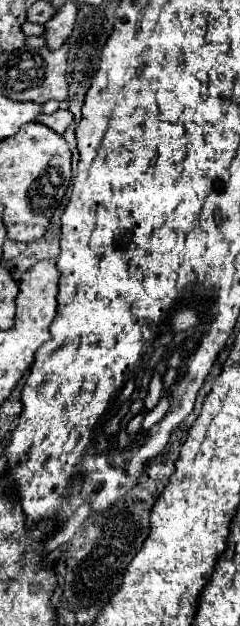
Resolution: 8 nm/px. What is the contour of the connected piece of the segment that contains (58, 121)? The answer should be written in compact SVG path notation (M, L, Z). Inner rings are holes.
M59 109L59 111L55 111L53 115L37 115L33 121L35 121L35 123L41 123L41 125L47 125L47 127L53 129L55 133L63 135L65 129L69 127L69 123L73 121L73 115L71 115L67 109Z

